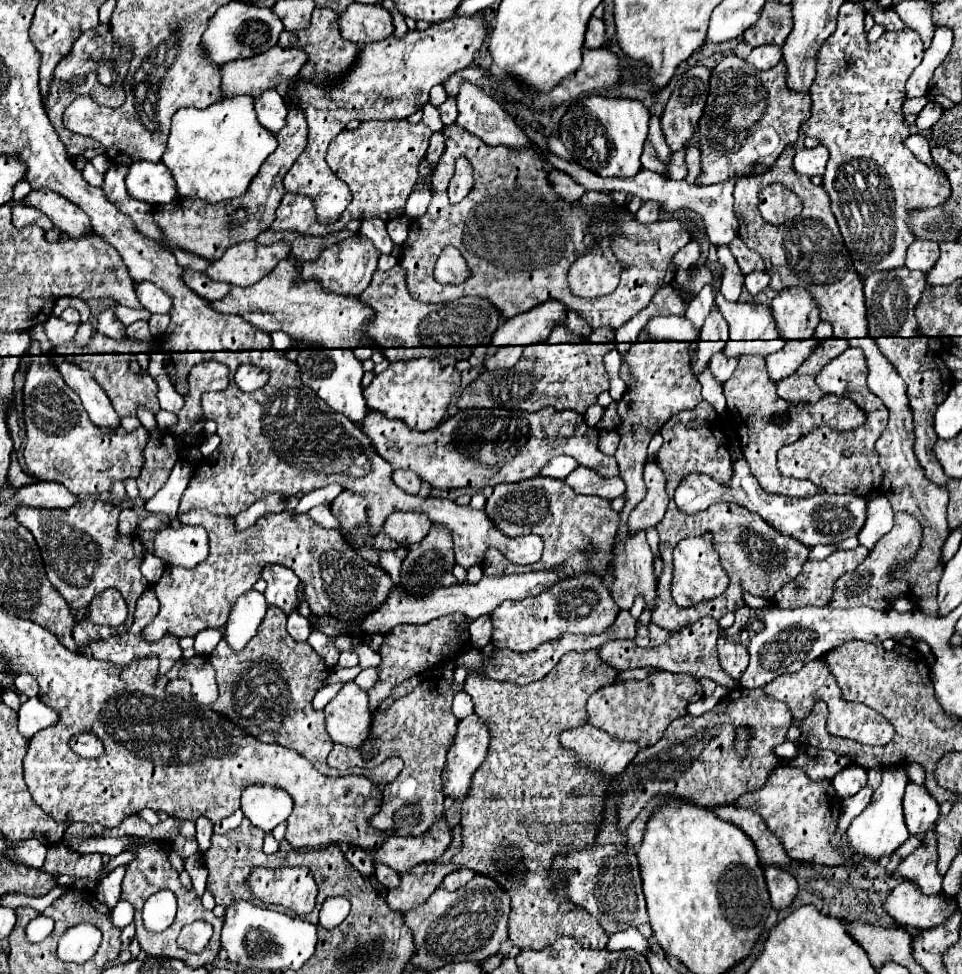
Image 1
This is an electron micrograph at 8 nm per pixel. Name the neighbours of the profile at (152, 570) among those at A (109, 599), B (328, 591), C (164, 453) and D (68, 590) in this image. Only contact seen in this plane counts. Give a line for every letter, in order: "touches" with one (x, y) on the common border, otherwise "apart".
A: apart
B: touches (161, 575)
C: apart
D: touches (139, 565)

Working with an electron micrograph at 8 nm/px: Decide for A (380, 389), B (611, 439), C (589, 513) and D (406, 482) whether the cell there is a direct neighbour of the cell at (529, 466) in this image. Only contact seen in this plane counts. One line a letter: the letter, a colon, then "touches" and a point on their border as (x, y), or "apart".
A: touches (404, 422)
B: touches (599, 447)
C: touches (515, 482)
D: touches (410, 470)

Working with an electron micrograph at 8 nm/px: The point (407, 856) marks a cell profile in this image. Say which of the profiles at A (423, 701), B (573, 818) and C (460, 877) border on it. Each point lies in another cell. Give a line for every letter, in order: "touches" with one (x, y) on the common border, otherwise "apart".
A: touches (413, 835)
B: touches (418, 864)
C: apart

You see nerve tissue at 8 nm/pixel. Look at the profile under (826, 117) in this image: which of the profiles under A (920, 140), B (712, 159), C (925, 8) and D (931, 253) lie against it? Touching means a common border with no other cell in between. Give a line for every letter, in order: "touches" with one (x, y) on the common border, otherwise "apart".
A: touches (921, 160)
B: touches (810, 110)
C: touches (918, 35)
D: touches (906, 252)

